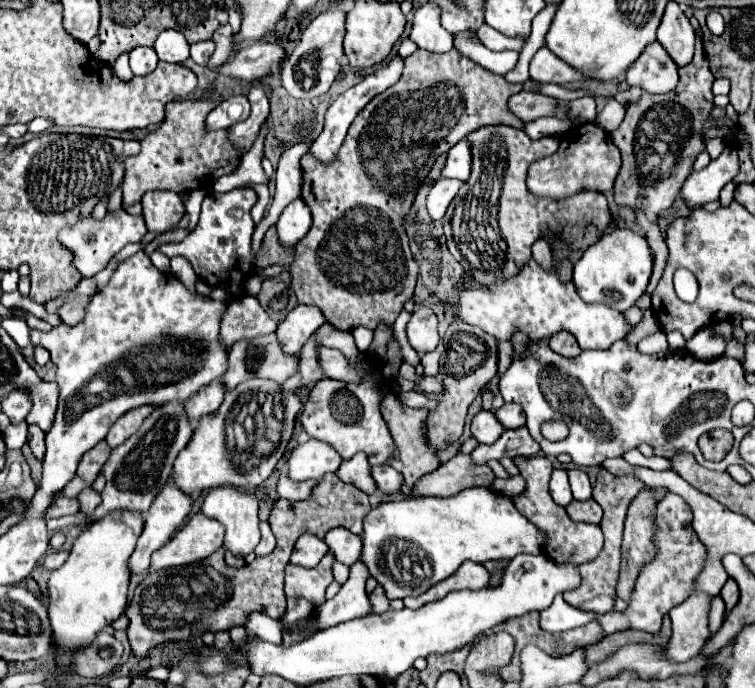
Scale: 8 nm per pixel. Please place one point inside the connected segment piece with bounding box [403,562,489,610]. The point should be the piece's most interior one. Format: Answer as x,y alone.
470,576

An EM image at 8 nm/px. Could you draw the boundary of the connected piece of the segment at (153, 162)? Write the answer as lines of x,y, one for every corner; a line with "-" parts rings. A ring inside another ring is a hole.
205,94
195,100
173,100
165,106
163,124
145,134
141,140
141,152
137,156
125,160
125,178
121,186
123,206
139,202
149,190
207,190
217,178
237,170
243,154
229,142
229,132
205,130
205,118
219,102
221,98

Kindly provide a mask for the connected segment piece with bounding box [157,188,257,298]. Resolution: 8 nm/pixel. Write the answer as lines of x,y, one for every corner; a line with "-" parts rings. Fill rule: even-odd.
235,188
225,194
211,192
203,200
203,210
195,232
191,232
183,242
161,244
157,250
173,256
185,256
195,270
197,278
205,280
209,286
225,290
229,296
237,298
243,294
245,280
255,274
255,256
251,250
251,236
255,222
251,218
251,208
257,202
257,194
251,188

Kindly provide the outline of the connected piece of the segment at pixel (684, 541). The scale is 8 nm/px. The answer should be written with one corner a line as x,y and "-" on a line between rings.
669,492
657,504
657,516
655,516
657,552
653,560
641,568
627,610
625,612
611,610
599,616
599,624
605,636
627,628
643,632
659,632
663,616
673,606
681,604
689,596
689,592
693,592
693,580
697,578
697,572
701,572
701,564
705,562
705,548
701,548
701,542
697,540
697,534
691,528
691,520
693,512
689,510
689,504
673,492

